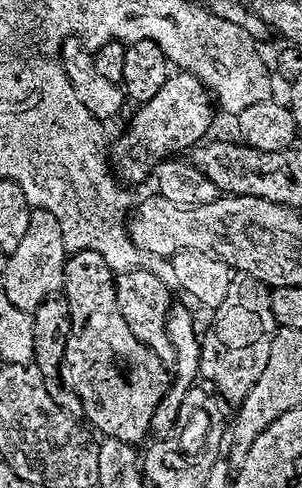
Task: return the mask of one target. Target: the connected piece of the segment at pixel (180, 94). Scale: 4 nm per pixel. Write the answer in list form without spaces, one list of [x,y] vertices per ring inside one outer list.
[[[186,70],[172,71],[165,86],[161,86],[161,90],[153,94],[153,98],[142,101],[136,108],[139,109],[132,114],[127,132],[121,133],[119,141],[116,144],[114,141],[113,144],[116,167],[121,167],[124,176],[131,180],[145,179],[150,172],[152,175],[164,160],[186,153],[198,145],[207,136],[205,134],[210,130],[211,123],[215,120],[215,112],[217,113],[207,85]]]

